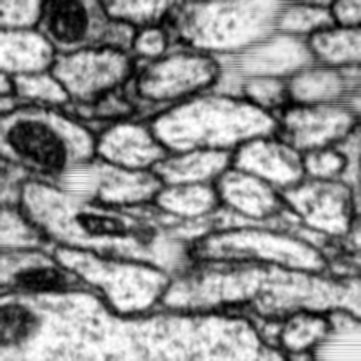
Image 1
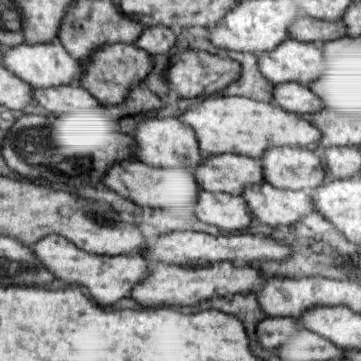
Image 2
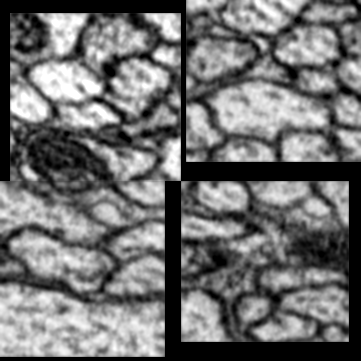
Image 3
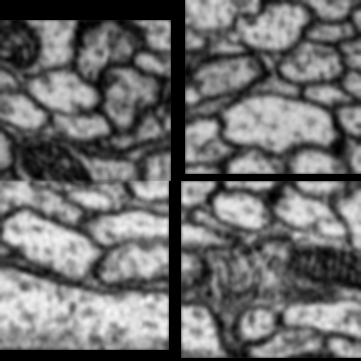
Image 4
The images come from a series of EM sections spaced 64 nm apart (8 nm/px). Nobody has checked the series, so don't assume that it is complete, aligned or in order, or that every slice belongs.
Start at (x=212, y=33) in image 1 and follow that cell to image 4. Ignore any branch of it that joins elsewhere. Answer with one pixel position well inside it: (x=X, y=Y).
(x=280, y=26)

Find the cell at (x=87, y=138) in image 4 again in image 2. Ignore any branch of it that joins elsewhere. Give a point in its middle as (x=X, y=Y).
(x=67, y=100)

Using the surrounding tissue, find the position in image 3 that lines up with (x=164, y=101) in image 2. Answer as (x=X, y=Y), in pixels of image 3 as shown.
(x=174, y=113)

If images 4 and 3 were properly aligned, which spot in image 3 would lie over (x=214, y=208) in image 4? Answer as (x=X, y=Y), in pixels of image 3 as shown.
(x=207, y=196)

